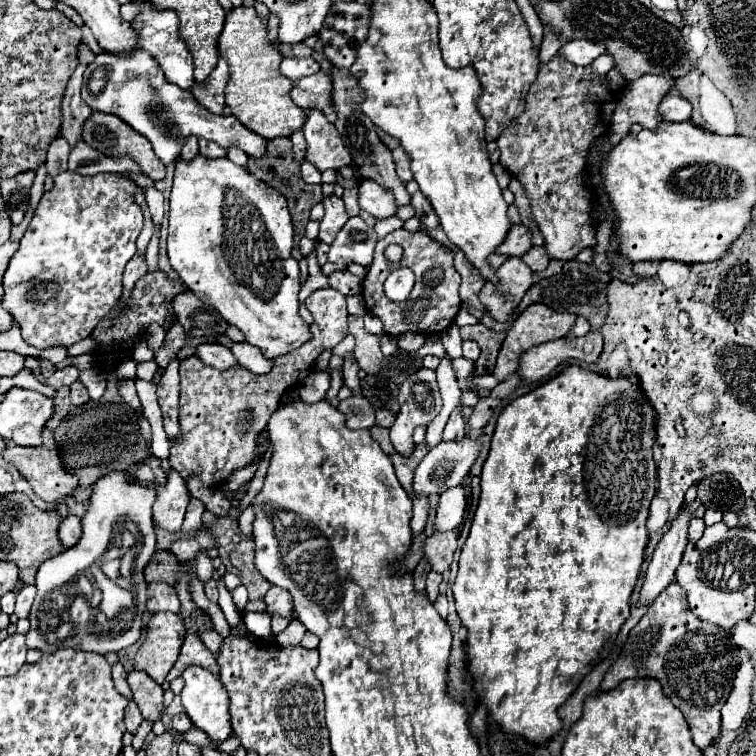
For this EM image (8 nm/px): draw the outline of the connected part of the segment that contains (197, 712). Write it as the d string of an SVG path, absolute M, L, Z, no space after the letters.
M190 665L182 673L184 679L184 689L182 689L182 705L192 719L194 727L206 731L212 741L224 741L230 737L232 727L230 727L230 713L228 713L228 693L222 687L222 683L204 667L200 665Z

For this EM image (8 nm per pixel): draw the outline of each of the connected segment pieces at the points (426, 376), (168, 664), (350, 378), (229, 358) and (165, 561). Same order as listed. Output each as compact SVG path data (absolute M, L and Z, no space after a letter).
M422 367L416 373L412 373L410 377L406 377L404 383L400 385L398 403L400 403L400 411L396 415L394 425L390 427L390 439L394 443L394 449L400 451L402 455L406 455L406 453L410 453L414 449L414 441L412 441L414 427L418 427L418 425L428 427L434 421L434 417L440 413L440 409L442 409L442 399L440 399L440 391L438 391L436 371Z
M156 613L146 625L146 639L134 657L134 669L148 673L156 683L162 683L178 659L186 627L172 613Z
M350 355L348 361L344 361L344 385L352 389L354 395L360 395L360 379L358 379L358 365L354 361L354 355Z
M204 343L196 347L196 357L214 369L228 369L228 365L236 365L234 355L230 353L228 347L220 343Z
M156 551L150 563L144 567L146 583L170 583L174 585L174 573L178 569L178 561L172 551Z

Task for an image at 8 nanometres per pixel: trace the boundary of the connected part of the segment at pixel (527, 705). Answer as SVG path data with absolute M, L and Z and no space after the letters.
M578 365L564 367L556 377L542 383L538 389L514 399L502 409L496 421L496 429L490 443L488 459L482 467L480 477L480 501L472 519L468 539L460 553L460 567L452 593L456 599L456 611L462 625L468 629L468 661L470 673L476 677L476 691L486 701L492 719L506 733L516 733L538 745L548 741L554 733L562 729L562 721L556 709L570 697L570 693L584 679L590 665L600 657L606 641L614 639L622 623L630 617L630 595L636 587L638 573L644 561L644 549L648 543L648 509L656 491L656 463L652 459L654 431L658 427L658 413L654 411L650 399L646 397L640 383L628 375L600 375L594 371L584 371Z

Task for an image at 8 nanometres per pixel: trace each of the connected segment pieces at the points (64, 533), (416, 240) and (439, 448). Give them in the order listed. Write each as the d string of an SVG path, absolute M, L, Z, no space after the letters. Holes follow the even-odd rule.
M66 515L58 527L58 537L60 537L60 543L64 547L72 547L78 543L82 535L82 529L80 529L80 517L76 515Z
M398 229L376 243L374 261L368 267L368 273L362 283L362 297L364 297L368 313L376 315L382 321L384 333L390 337L400 337L404 333L440 333L448 329L454 323L454 317L460 309L458 289L460 289L460 275L454 269L454 253L442 247L438 241L430 239L426 231L408 233L404 229ZM390 243L398 243L404 249L404 257L400 265L410 267L416 275L412 297L406 303L390 301L382 289L382 283L386 281L386 277L396 269L396 265L384 257L384 247Z
M464 439L462 445L442 441L420 461L414 473L412 495L428 497L432 493L442 493L460 485L468 475L478 451L480 445L472 439Z

